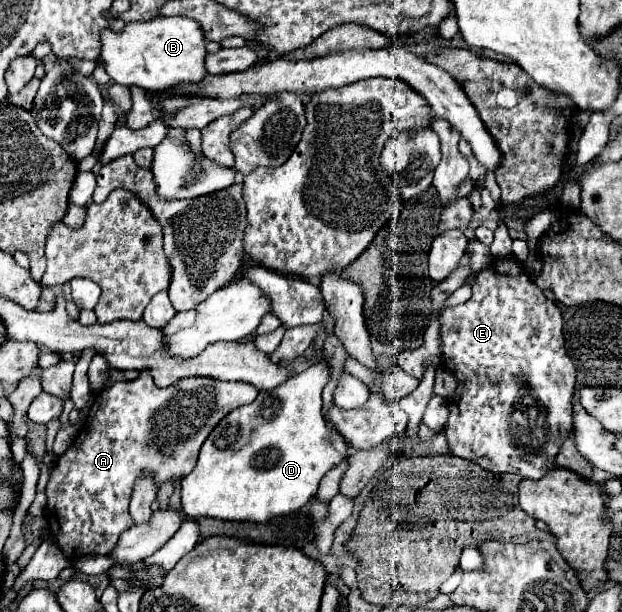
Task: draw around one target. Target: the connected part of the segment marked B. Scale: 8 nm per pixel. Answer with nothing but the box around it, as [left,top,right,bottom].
[101,16,205,92]

